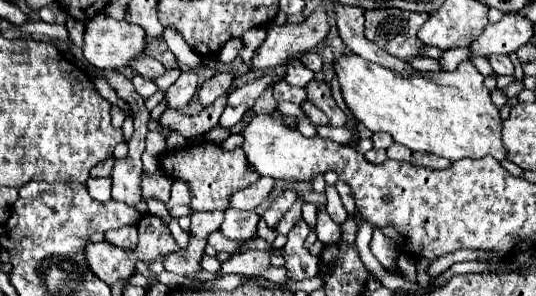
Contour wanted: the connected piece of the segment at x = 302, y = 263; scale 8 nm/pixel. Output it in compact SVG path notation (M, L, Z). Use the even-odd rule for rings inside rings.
M302 219L298 221L290 233L288 233L288 241L282 247L282 257L286 259L284 267L288 267L288 271L304 271L304 279L316 277L318 275L318 257L310 255L304 249L304 241L310 233L308 223Z

